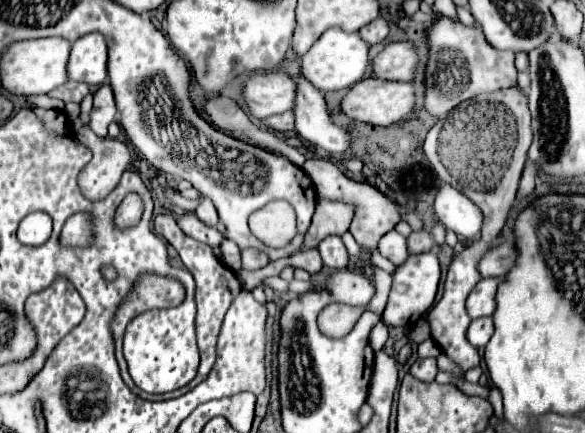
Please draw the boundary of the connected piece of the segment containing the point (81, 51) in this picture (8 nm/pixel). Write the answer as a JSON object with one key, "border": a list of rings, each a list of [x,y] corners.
{"border":[[[89,33],[77,39],[69,57],[69,79],[103,85],[107,79],[107,55],[107,39],[101,33]]]}

